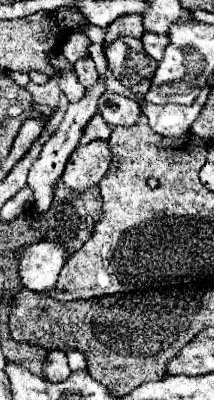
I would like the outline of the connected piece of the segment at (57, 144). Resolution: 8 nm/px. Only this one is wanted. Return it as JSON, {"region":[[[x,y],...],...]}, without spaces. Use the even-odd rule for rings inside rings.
{"region":[[[100,77],[94,87],[86,89],[86,93],[84,93],[84,97],[80,101],[70,103],[68,109],[66,109],[66,115],[64,115],[64,119],[62,119],[62,123],[58,127],[58,131],[44,143],[40,157],[34,161],[34,165],[32,165],[30,173],[28,173],[28,187],[34,191],[36,207],[38,207],[40,213],[46,213],[48,211],[48,207],[52,203],[52,189],[54,189],[56,181],[62,177],[62,171],[64,171],[64,167],[68,163],[70,153],[78,147],[78,139],[80,139],[80,133],[82,133],[82,127],[88,123],[88,117],[92,117],[92,113],[98,111],[98,105],[96,103],[98,103],[98,99],[100,99],[100,95],[104,91],[106,91],[106,85],[104,85],[104,81]]]}

